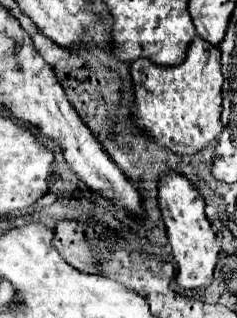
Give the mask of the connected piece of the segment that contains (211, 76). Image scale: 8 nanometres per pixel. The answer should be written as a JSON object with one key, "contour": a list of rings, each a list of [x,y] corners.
{"contour":[[[193,38],[187,56],[179,66],[159,66],[149,58],[135,60],[131,64],[131,76],[135,82],[135,106],[133,120],[153,134],[155,142],[175,154],[195,154],[211,140],[219,138],[221,124],[221,62],[219,48],[207,46],[201,38]]]}

